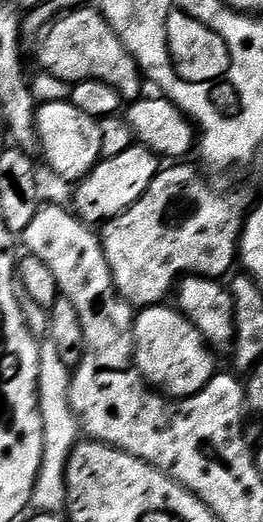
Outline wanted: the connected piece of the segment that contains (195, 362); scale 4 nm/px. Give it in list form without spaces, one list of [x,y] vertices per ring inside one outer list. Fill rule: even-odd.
[[[175,306],[145,307],[135,321],[136,367],[155,390],[177,401],[188,401],[217,374],[213,352],[206,346],[202,333]]]

